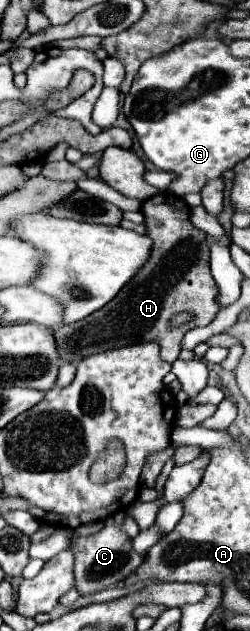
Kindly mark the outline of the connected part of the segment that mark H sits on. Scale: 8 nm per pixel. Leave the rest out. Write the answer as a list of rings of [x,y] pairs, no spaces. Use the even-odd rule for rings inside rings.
[[[160,192],[144,200],[142,214],[146,218],[146,236],[152,240],[148,262],[102,310],[90,314],[90,318],[84,318],[82,322],[74,322],[74,326],[58,326],[54,330],[62,362],[78,364],[86,354],[158,340],[162,346],[162,360],[172,364],[182,350],[184,334],[196,326],[210,324],[220,310],[214,302],[216,282],[210,274],[210,246],[206,234],[190,222],[188,204],[172,192]],[[178,312],[190,312],[194,314],[194,320],[186,326],[170,328],[170,318]]]

